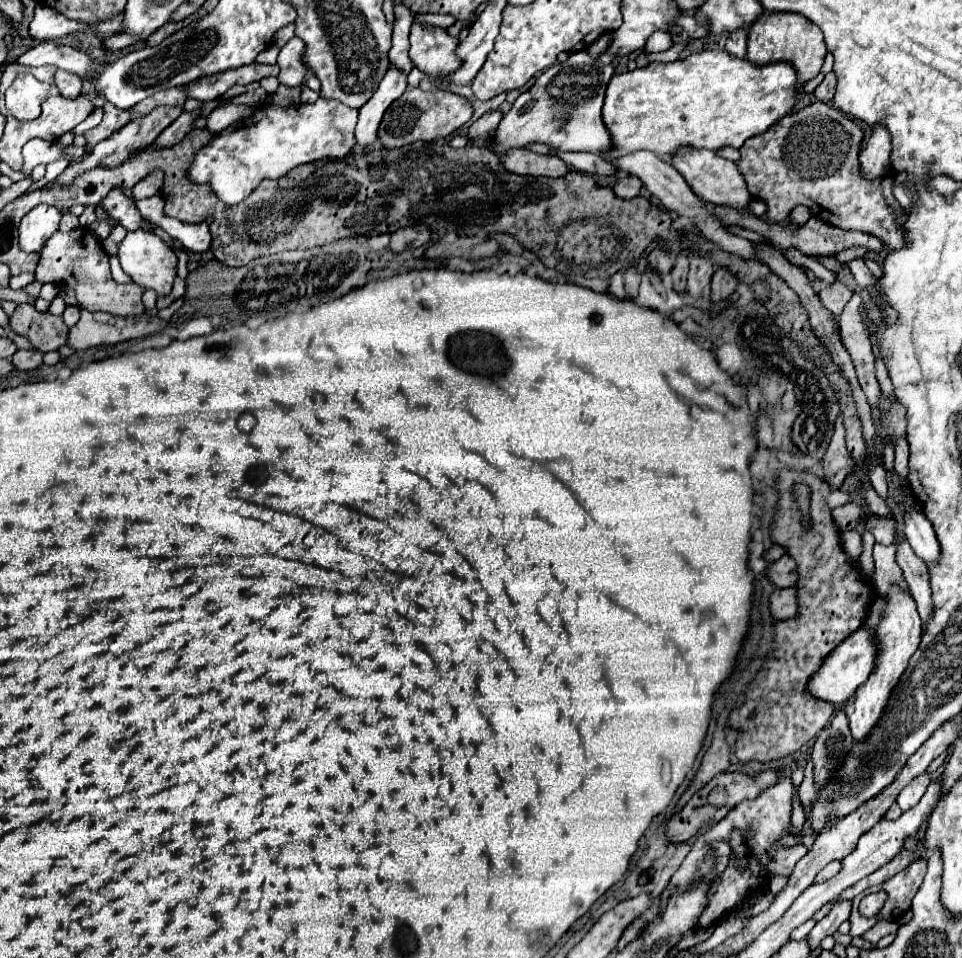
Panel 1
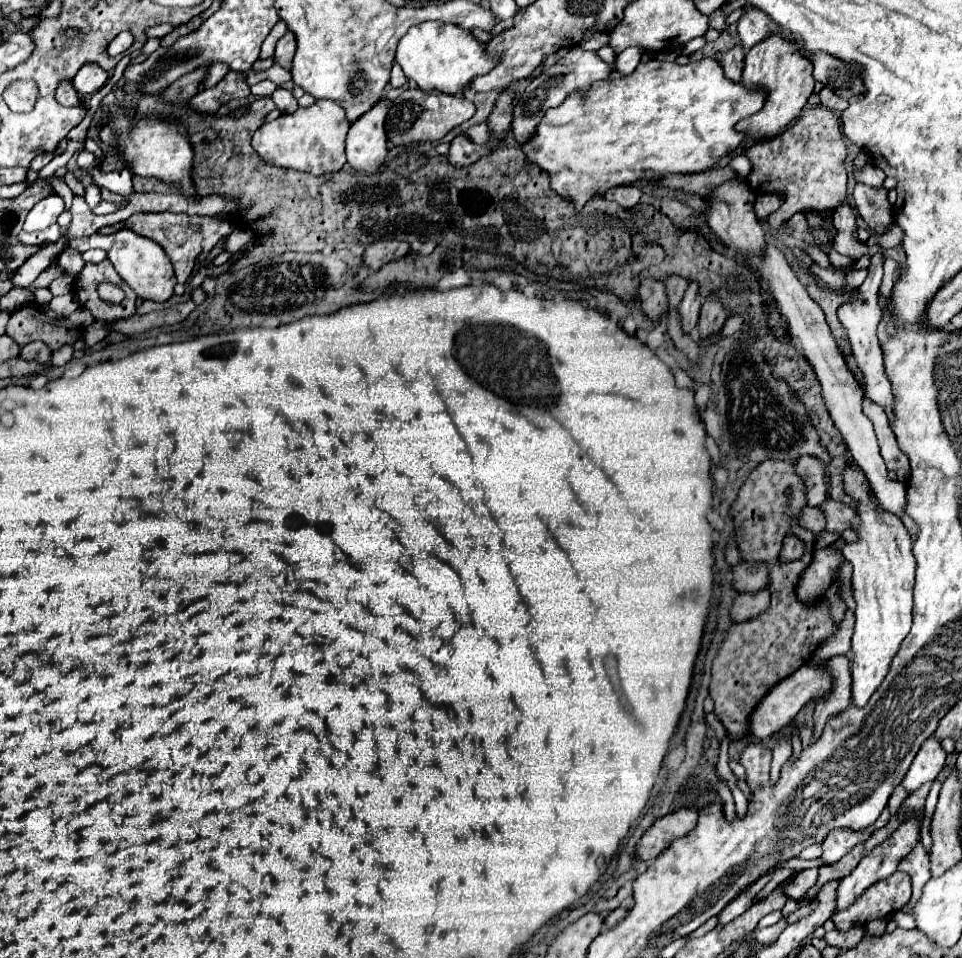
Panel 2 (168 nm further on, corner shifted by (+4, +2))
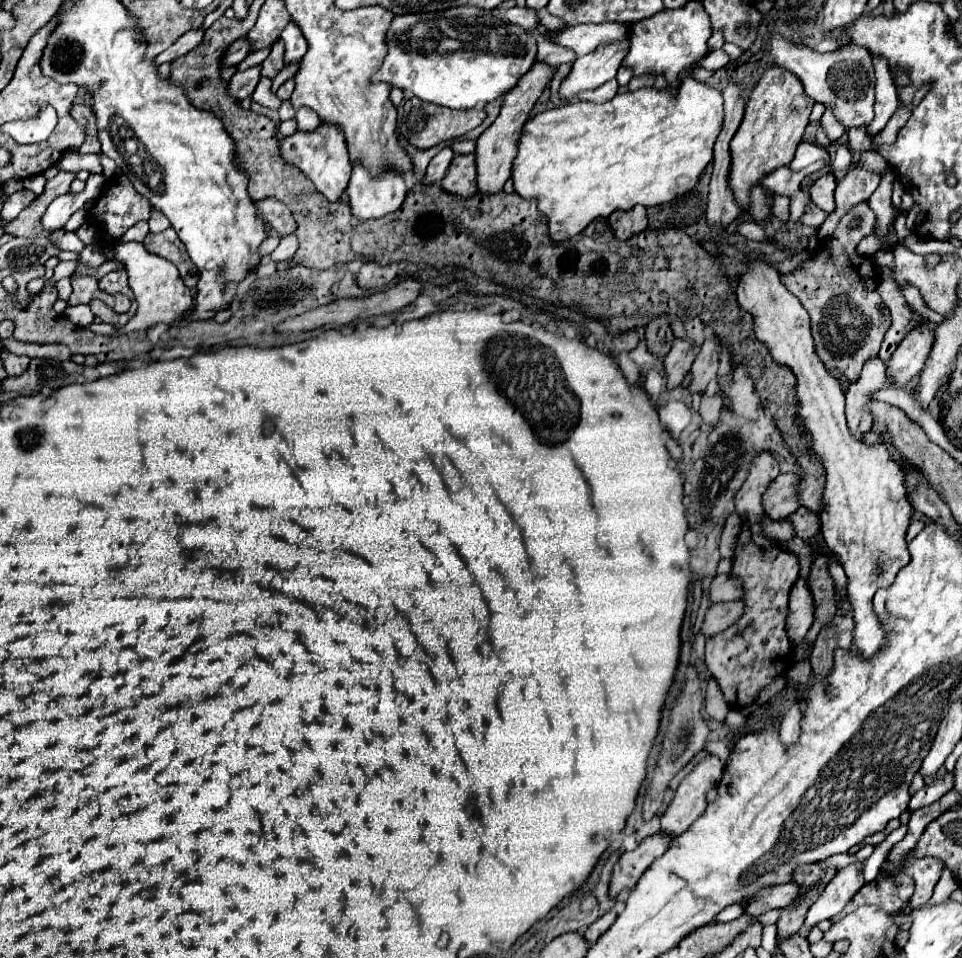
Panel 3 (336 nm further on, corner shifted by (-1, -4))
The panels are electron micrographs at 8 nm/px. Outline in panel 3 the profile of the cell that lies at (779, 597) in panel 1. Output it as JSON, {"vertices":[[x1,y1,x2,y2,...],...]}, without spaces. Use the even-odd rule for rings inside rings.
{"vertices":[[739,601,709,605,705,611,703,625,701,625,701,633,705,637,709,637,709,635,725,631,741,617,741,611,743,611,743,603,739,603]]}

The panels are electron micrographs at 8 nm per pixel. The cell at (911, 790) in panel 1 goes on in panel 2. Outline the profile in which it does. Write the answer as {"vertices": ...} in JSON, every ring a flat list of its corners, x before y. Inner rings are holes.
{"vertices":[[926,739,922,743,918,755,914,757,914,761,902,781,902,787,908,793,914,793,924,783,932,783,936,779,936,775,942,771,944,759,946,759,946,753,942,751,940,743,936,739]]}

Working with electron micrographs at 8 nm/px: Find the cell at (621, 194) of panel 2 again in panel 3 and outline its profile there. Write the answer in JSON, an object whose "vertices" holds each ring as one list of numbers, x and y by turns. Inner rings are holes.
{"vertices":[[641,205,631,211,615,211,609,217,609,225,619,241,627,241,647,229,647,211]]}

